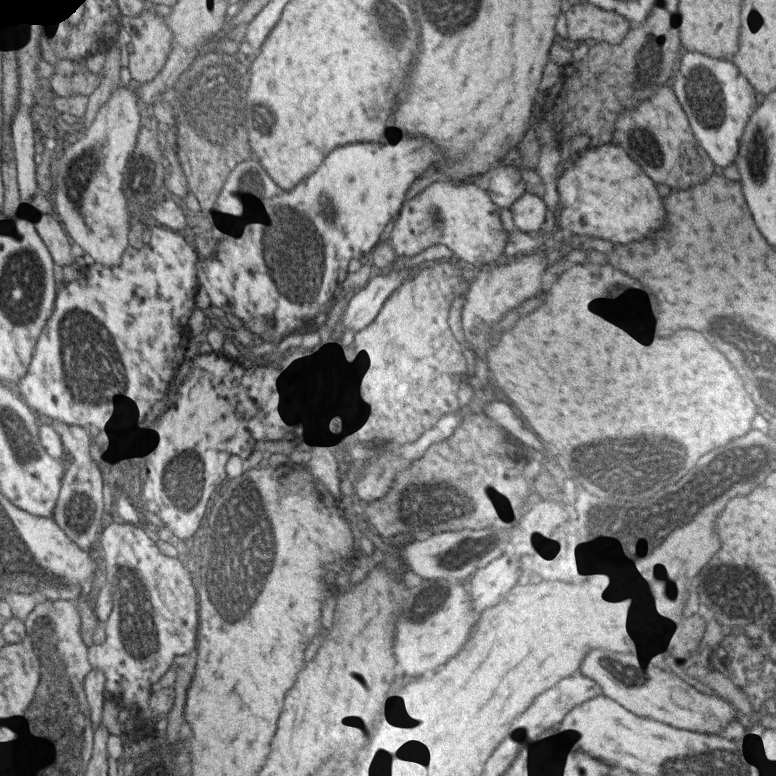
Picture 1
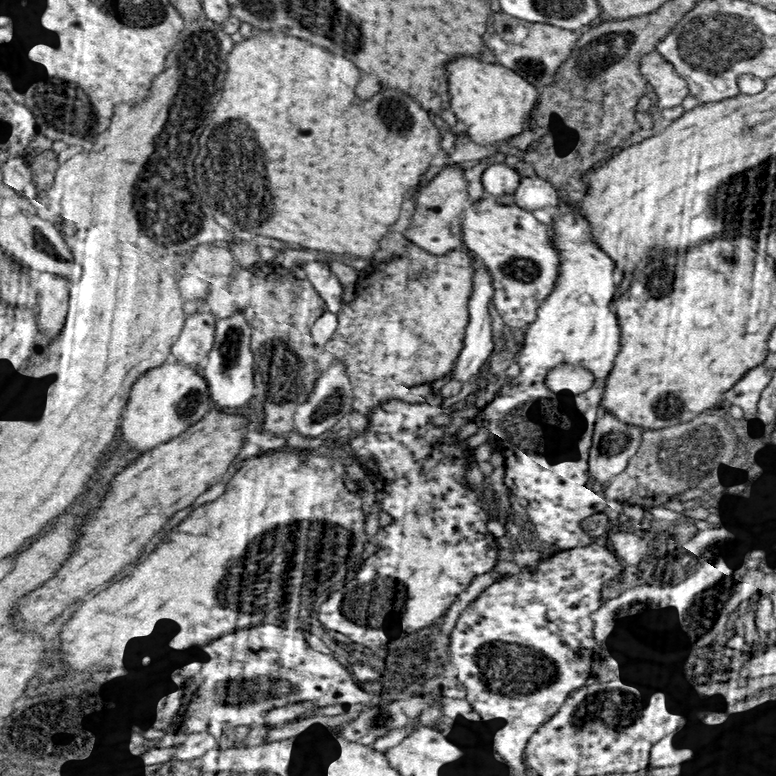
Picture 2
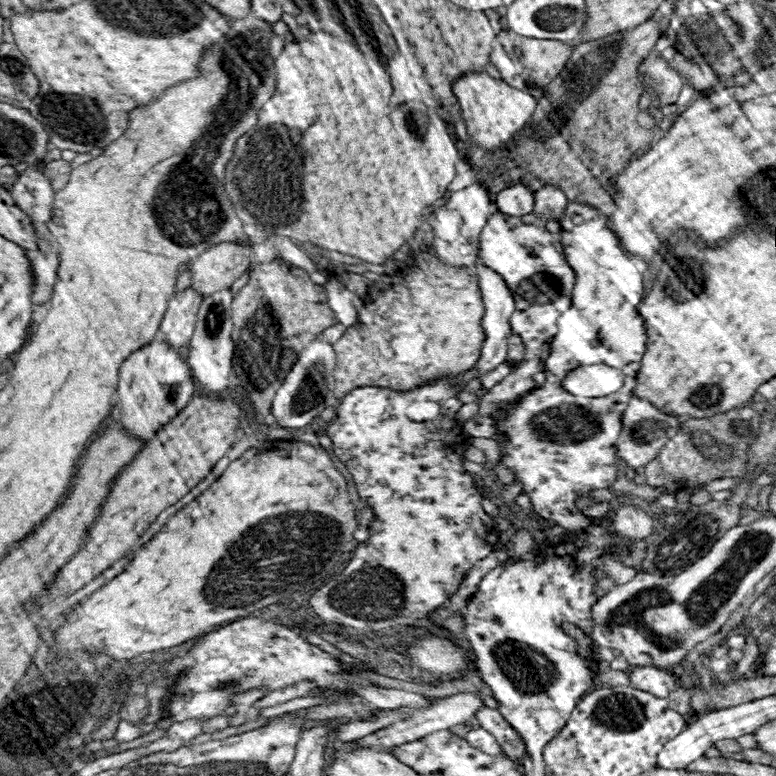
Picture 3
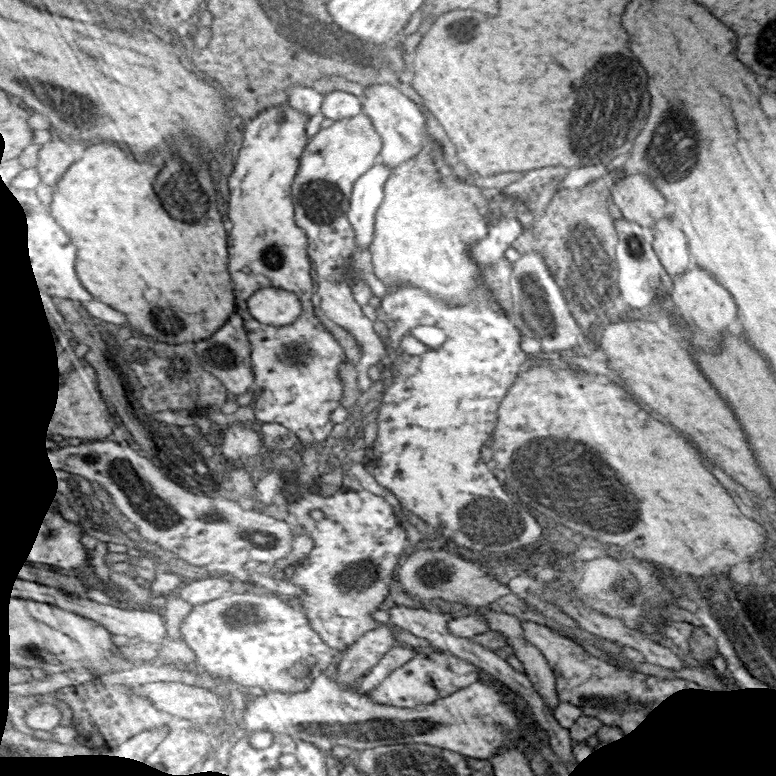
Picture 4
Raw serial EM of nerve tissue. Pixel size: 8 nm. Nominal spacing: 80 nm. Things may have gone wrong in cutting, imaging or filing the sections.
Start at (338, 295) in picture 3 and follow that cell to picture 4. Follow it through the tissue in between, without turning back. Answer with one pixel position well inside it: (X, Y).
(503, 232)

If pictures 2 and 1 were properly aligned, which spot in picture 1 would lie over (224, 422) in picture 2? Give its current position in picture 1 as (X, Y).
(404, 571)

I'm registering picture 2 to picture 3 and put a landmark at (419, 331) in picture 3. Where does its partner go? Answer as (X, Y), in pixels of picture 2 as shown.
(408, 318)

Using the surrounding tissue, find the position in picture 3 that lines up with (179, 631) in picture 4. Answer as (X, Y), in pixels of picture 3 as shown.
(677, 729)

